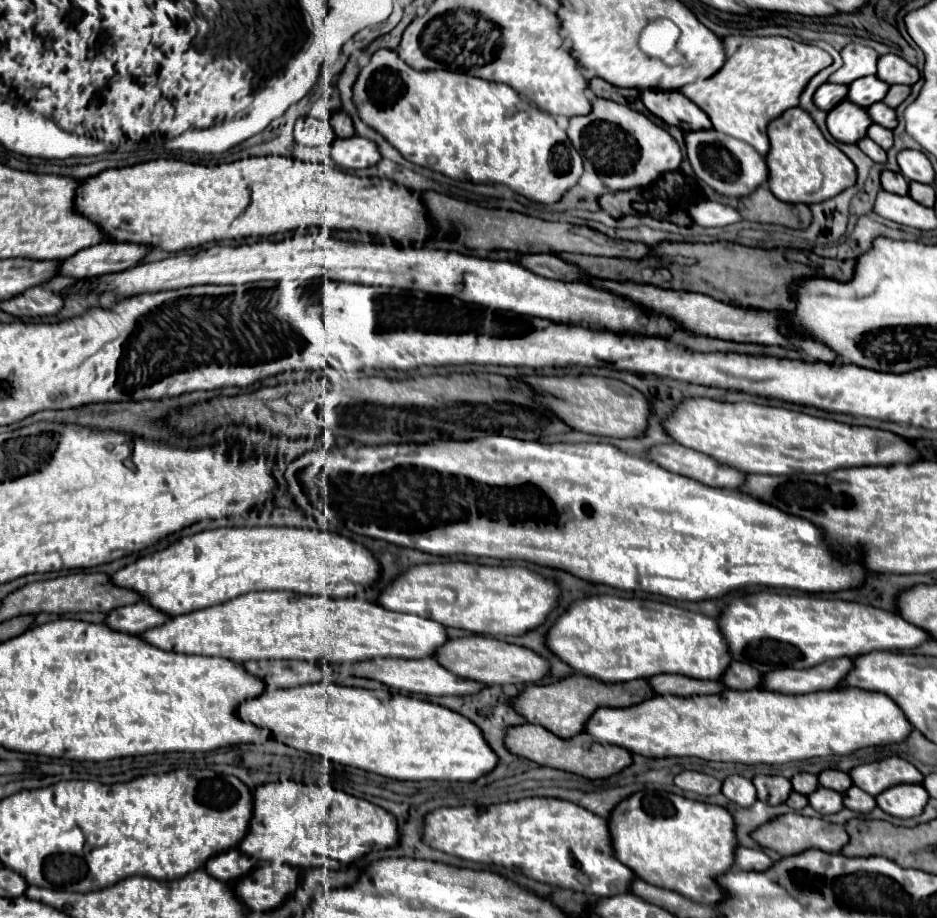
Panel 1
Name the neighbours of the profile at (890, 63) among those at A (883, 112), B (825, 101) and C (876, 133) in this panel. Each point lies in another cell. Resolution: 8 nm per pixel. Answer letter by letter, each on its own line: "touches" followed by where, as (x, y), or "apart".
A: apart
B: apart
C: apart

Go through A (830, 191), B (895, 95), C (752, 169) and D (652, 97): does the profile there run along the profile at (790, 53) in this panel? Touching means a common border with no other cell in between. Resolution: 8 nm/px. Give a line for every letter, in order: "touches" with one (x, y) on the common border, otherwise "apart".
A: touches (767, 128)
B: apart
C: touches (740, 139)
D: touches (697, 107)

